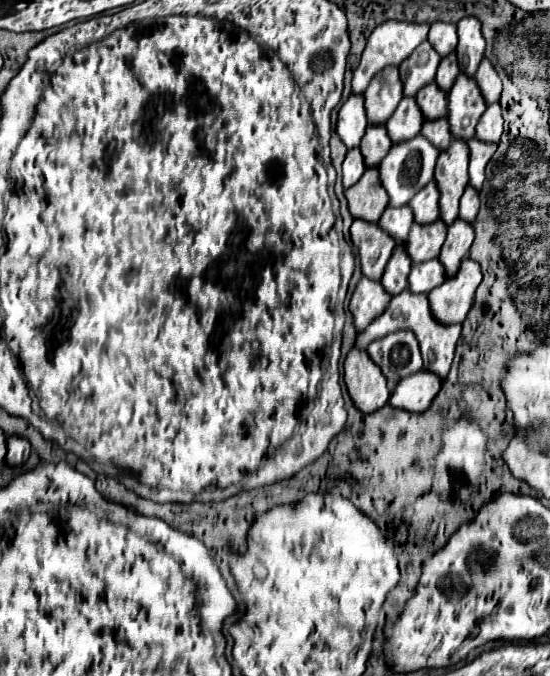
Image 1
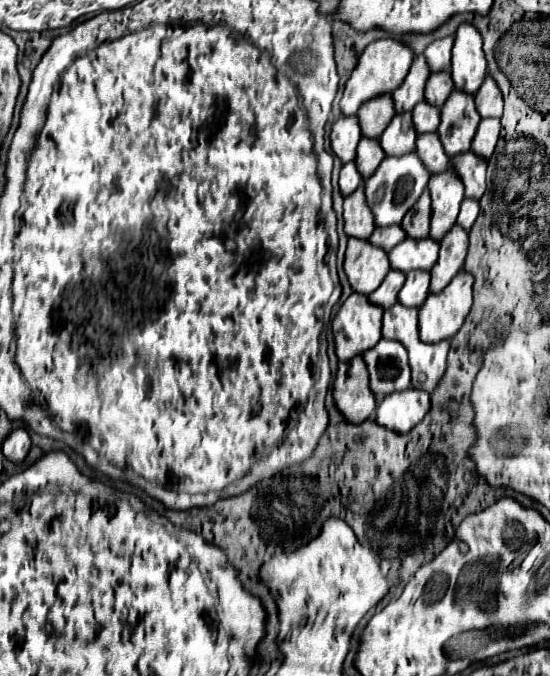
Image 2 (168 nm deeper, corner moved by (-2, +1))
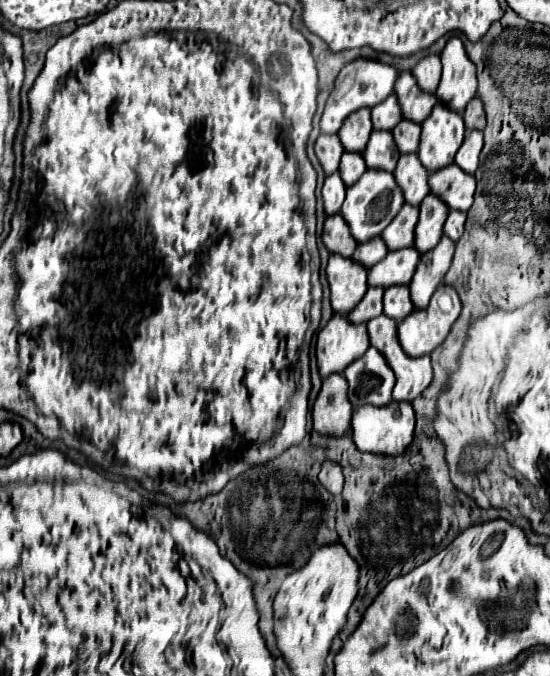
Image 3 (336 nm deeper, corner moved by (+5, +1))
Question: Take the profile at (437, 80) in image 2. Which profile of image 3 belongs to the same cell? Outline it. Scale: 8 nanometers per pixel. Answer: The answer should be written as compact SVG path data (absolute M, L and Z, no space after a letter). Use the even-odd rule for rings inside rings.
M404 71L398 75L396 85L394 85L394 93L396 93L396 99L400 101L402 119L408 119L408 121L422 123L424 117L428 117L428 113L436 105L434 95L428 95L424 91L420 93L410 71Z

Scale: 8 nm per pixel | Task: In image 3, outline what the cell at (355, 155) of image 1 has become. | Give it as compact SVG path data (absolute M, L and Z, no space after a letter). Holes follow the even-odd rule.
M338 173L326 177L324 187L322 187L322 197L324 197L324 213L336 215L340 211L340 205L344 201L344 197L346 197L346 187L340 181Z

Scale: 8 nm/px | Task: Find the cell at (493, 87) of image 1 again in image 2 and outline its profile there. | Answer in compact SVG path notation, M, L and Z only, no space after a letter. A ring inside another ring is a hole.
M485 77L483 85L475 93L475 103L481 117L501 117L503 113L503 93L499 93L499 87L495 85L493 77Z

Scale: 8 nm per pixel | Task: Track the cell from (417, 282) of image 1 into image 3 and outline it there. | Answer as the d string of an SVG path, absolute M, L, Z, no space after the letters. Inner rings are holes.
M394 285L392 289L384 291L384 315L392 317L394 321L402 321L408 317L408 313L414 311L414 305L410 301L410 291L406 285Z

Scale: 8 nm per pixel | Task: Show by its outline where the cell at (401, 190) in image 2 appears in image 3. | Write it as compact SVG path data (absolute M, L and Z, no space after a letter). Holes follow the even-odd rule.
M366 171L346 191L346 199L344 199L344 205L340 207L340 215L348 223L352 237L360 243L360 241L370 241L372 237L378 237L388 227L388 223L396 217L396 213L402 209L402 205L404 205L404 197L402 197L400 187L396 185L392 173Z

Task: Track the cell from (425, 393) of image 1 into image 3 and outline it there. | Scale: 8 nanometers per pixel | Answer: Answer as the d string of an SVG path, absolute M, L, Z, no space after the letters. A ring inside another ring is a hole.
M390 403L382 409L376 409L372 405L364 405L352 413L352 439L356 449L364 453L374 455L390 455L396 457L406 451L406 447L412 443L414 435L414 409L410 403Z

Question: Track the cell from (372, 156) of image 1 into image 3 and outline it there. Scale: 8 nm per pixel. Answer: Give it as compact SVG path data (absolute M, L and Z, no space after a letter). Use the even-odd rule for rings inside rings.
M344 153L342 155L342 161L340 161L340 177L344 181L346 187L354 185L356 179L366 171L366 165L364 165L364 159L360 153Z

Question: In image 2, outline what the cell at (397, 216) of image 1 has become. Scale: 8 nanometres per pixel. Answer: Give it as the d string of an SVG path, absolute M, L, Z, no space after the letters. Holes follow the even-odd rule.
M389 225L387 229L375 229L373 235L369 237L369 241L385 251L393 249L399 241L403 241L407 237L407 233L403 233L403 227L401 225Z

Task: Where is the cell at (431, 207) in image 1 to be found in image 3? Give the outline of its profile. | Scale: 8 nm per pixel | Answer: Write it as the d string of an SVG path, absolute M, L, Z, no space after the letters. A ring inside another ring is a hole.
M404 205L404 209L394 217L394 221L384 229L380 235L384 245L388 245L388 251L404 249L414 245L414 227L418 221L418 207Z

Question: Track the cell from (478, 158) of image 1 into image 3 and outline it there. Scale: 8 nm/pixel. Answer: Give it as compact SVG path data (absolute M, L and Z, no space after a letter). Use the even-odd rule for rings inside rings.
M448 165L448 169L440 169L428 175L430 193L440 197L448 209L468 211L472 205L476 179L458 169L458 165Z

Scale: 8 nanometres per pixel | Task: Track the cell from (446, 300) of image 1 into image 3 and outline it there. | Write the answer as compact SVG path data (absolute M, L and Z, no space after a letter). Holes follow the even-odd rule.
M440 285L436 289L436 293L430 299L430 305L426 309L416 309L412 311L400 325L398 325L398 339L402 349L410 355L410 357L420 357L420 355L430 355L450 333L452 323L458 319L462 309L462 303L458 299L458 293L448 287L448 285Z

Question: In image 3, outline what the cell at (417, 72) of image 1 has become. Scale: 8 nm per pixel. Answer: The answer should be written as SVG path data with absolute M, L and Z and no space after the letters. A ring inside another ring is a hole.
M390 95L380 105L372 107L372 127L376 131L392 131L402 119L396 95Z

